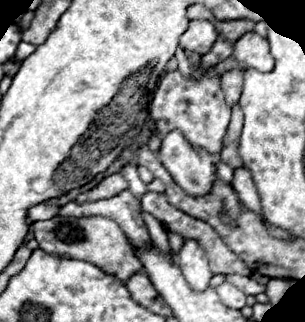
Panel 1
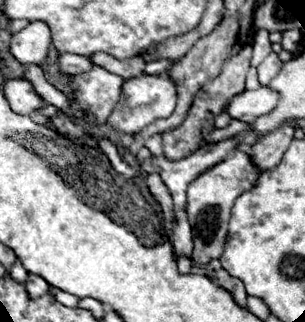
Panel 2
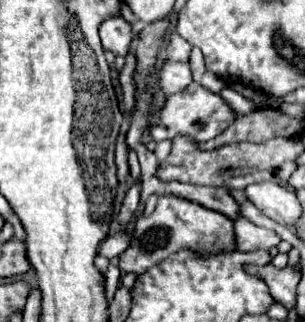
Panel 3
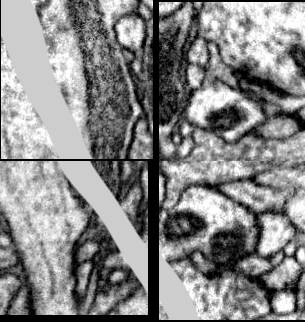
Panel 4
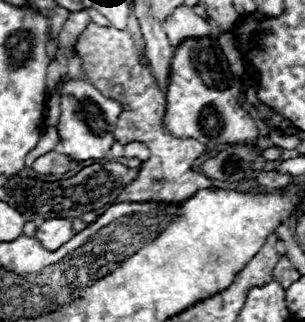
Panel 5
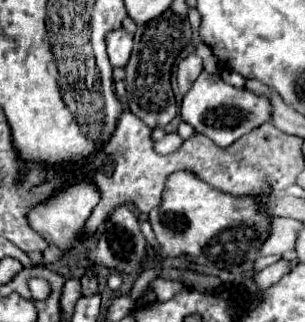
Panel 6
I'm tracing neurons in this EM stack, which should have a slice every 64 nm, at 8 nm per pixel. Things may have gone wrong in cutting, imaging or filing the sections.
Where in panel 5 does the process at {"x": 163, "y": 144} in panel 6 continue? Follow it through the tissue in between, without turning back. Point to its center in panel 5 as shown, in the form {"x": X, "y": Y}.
{"x": 135, "y": 149}

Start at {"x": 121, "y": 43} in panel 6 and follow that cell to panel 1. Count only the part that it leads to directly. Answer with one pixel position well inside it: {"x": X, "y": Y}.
{"x": 199, "y": 38}

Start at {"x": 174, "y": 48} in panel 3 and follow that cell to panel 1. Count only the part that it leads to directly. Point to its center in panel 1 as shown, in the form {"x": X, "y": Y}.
{"x": 232, "y": 81}

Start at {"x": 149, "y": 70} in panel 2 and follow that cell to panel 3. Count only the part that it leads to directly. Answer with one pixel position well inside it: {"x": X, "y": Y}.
{"x": 239, "y": 104}

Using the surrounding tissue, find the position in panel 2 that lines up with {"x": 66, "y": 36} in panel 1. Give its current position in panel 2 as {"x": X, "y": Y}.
{"x": 6, "y": 227}

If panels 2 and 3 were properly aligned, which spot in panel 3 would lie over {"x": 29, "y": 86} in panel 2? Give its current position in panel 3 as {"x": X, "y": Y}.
{"x": 120, "y": 24}

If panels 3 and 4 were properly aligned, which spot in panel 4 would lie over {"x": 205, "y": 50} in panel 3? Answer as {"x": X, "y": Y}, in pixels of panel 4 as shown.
{"x": 218, "y": 46}

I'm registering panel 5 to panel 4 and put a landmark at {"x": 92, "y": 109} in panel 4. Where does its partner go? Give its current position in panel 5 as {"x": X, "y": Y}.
{"x": 139, "y": 247}

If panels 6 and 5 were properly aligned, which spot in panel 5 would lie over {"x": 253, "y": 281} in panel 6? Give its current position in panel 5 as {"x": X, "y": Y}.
{"x": 229, "y": 24}

